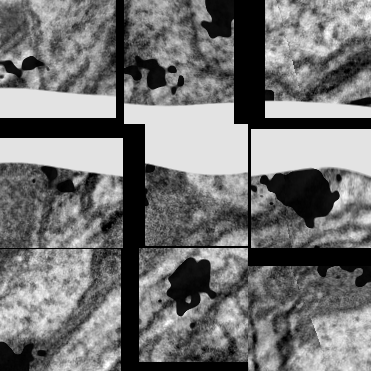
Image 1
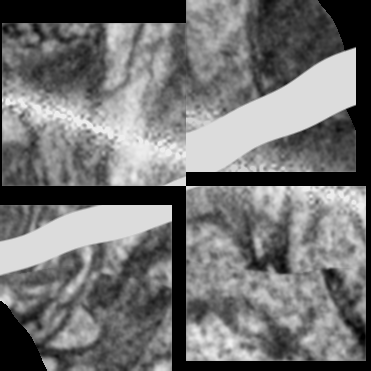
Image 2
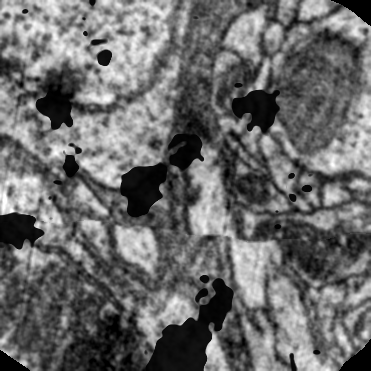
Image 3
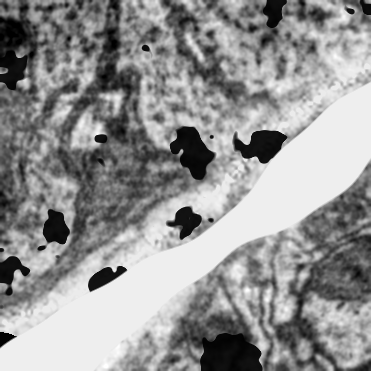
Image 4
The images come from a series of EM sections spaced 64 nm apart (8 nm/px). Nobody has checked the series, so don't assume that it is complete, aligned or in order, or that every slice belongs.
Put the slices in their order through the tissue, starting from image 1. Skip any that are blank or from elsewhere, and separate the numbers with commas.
1, 4, 2, 3

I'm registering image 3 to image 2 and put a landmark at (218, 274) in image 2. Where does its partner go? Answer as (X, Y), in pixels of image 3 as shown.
(141, 121)

